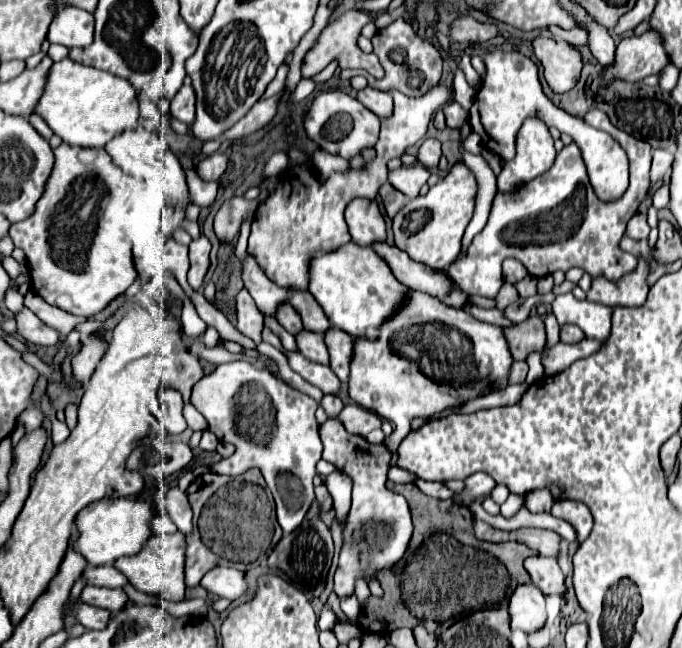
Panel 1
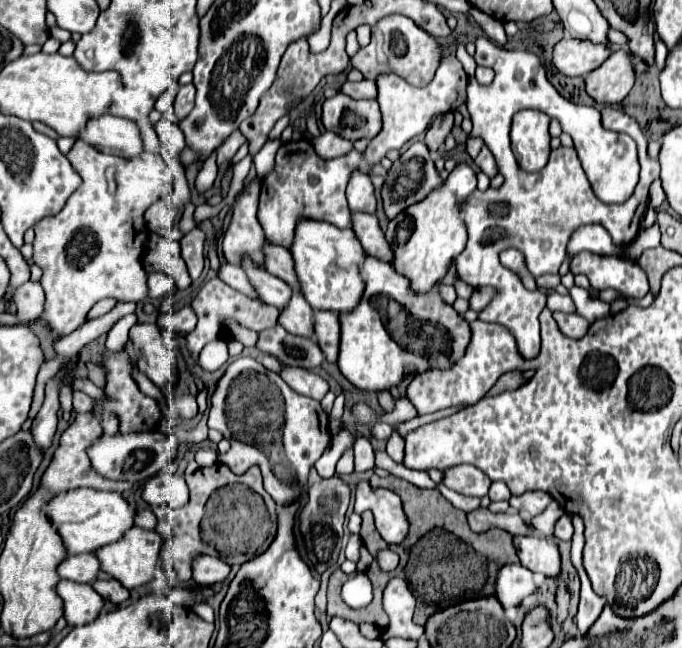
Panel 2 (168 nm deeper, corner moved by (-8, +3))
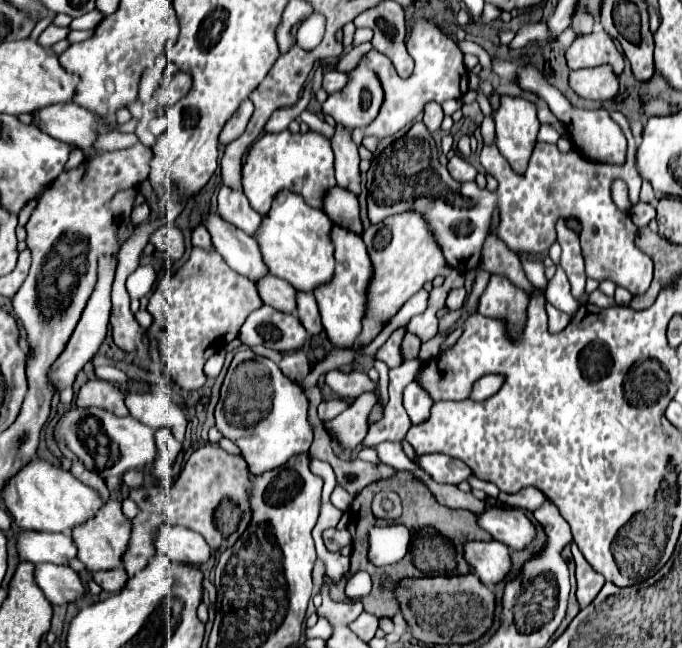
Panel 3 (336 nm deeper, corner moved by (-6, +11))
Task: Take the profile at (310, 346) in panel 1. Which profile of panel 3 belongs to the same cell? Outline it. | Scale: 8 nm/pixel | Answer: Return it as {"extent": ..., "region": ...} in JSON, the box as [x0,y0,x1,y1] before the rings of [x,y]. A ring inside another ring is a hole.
{"extent":[258,275,296,315],"region":[[[266,275],[258,281],[258,293],[262,301],[282,313],[294,313],[296,315],[296,289],[288,285],[286,281],[280,281],[274,275]]]}

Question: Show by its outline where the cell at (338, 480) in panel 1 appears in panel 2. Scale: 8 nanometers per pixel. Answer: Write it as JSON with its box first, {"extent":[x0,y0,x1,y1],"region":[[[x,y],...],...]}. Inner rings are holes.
{"extent":[354,435,374,471],"region":[[[358,435],[354,443],[354,457],[356,457],[356,471],[368,471],[374,467],[374,449],[370,445],[368,437]]]}

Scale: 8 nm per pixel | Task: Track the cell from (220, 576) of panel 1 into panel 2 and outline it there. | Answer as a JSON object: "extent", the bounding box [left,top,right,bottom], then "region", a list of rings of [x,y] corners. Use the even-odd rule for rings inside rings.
{"extent":[192,555,230,587],"region":[[[196,555],[192,561],[192,579],[202,587],[220,583],[230,573],[230,567],[212,555]]]}

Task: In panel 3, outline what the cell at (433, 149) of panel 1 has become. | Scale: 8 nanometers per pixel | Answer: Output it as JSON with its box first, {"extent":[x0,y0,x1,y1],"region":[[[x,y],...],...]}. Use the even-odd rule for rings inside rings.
{"extent":[424,103,444,133],"region":[[[428,103],[424,107],[424,125],[428,127],[430,133],[434,133],[436,129],[440,129],[442,119],[444,119],[444,111],[442,111],[442,107],[438,103]]]}

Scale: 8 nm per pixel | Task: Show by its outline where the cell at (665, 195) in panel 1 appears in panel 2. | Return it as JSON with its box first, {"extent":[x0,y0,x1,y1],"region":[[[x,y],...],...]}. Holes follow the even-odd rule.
{"extent":[648,179,666,207],"region":[[[658,179],[652,181],[652,185],[650,185],[650,195],[648,195],[650,207],[660,207],[660,205],[664,203],[664,199],[666,199],[666,195],[662,193],[662,185],[660,185],[660,181],[658,181]]]}

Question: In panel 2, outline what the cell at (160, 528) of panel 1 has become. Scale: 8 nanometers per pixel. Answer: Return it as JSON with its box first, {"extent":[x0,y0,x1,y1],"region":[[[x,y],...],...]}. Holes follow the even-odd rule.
{"extent":[134,509,156,529],"region":[[[142,509],[142,511],[136,511],[136,517],[134,517],[134,525],[142,527],[142,529],[154,529],[154,527],[156,527],[156,515],[154,515],[150,509]]]}

